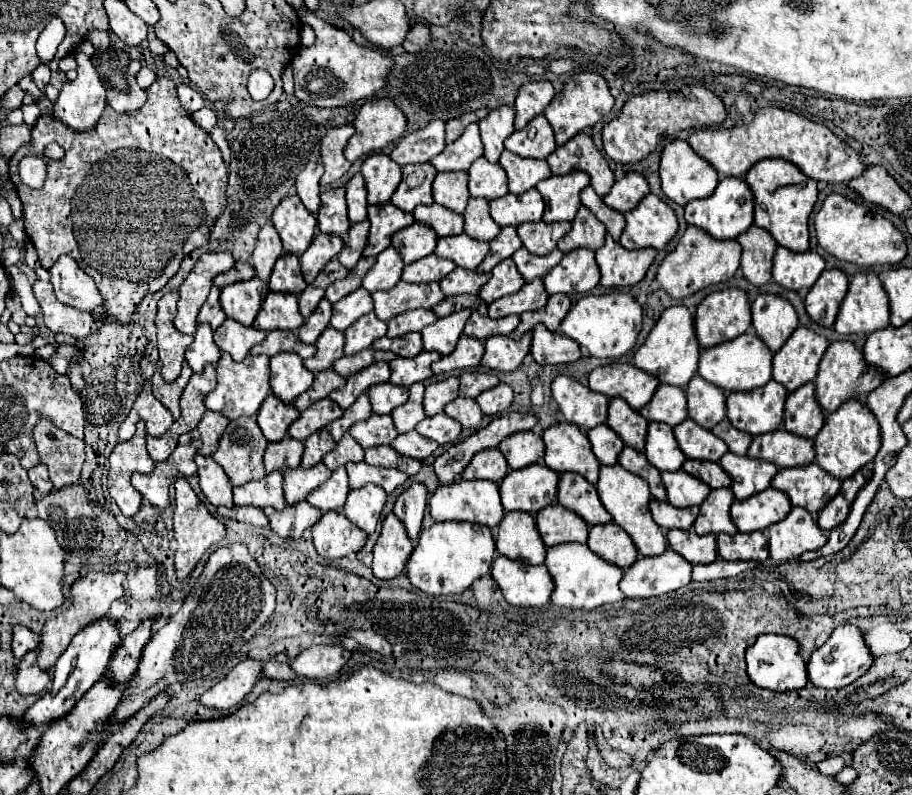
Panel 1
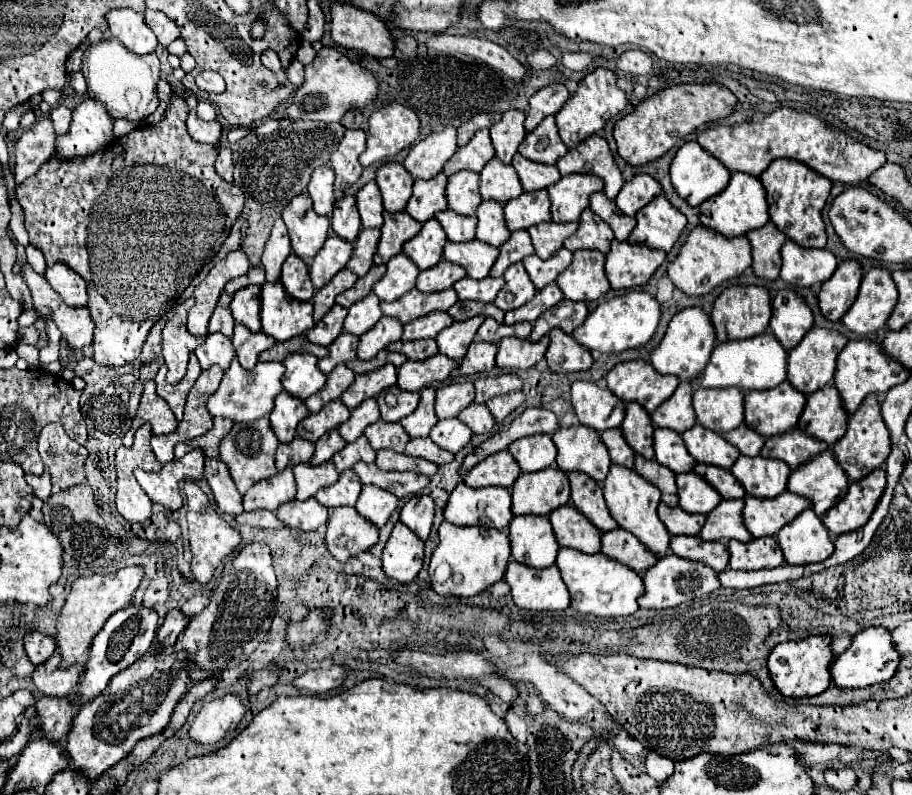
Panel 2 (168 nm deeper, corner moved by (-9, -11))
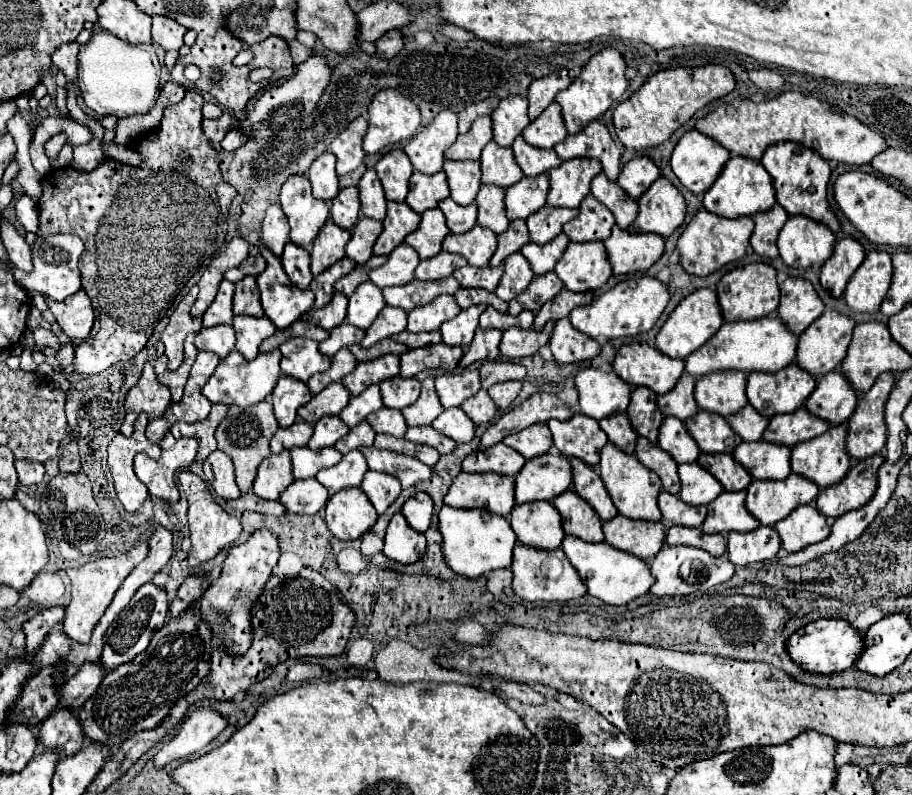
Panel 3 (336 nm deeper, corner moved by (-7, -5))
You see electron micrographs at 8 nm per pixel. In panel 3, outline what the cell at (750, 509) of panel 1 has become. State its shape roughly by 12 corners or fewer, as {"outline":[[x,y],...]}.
{"outline":[[796,474],[752,480],[746,508],[774,526],[820,490]]}

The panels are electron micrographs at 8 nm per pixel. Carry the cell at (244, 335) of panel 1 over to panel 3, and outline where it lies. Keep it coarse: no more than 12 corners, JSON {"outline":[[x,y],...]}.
{"outline":[[234,316],[236,350],[252,360],[276,332],[264,316]]}

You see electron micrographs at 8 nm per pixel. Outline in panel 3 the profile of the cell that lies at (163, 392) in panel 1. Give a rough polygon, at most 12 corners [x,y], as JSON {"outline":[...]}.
{"outline":[[194,334],[186,338],[184,362],[168,370],[168,358],[154,362],[158,382],[170,388],[172,402],[180,402],[190,368],[196,360]]}

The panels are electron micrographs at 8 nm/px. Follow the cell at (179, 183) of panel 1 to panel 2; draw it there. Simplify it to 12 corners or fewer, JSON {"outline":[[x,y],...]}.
{"outline":[[186,130],[52,156],[30,244],[88,284],[118,368],[216,256],[242,190]]}

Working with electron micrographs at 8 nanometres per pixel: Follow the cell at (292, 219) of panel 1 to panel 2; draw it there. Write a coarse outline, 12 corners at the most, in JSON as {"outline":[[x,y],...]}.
{"outline":[[294,196],[282,218],[294,254],[310,264],[328,236],[330,220]]}

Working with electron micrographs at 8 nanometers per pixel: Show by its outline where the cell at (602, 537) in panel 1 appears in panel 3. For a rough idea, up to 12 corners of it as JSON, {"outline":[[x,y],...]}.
{"outline":[[620,514],[602,530],[614,548],[640,560],[664,546],[662,522]]}

